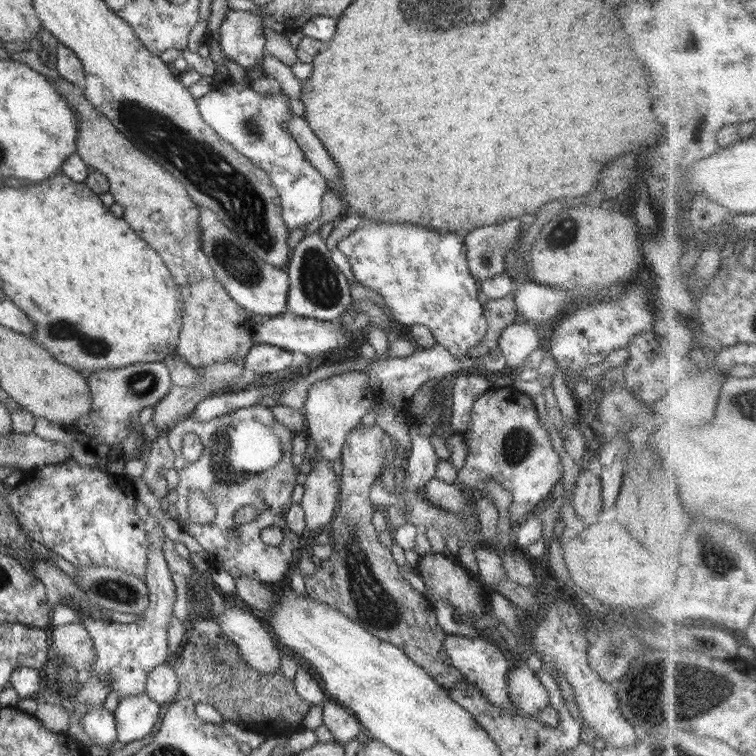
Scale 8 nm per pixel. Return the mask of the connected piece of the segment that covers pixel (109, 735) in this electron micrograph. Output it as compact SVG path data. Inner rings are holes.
M104 704L96 709L90 709L80 716L80 724L88 734L88 743L100 748L107 748L117 739L117 728L113 712L104 708Z

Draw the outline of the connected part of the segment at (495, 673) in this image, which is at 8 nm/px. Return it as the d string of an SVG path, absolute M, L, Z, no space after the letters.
M448 634L441 646L450 657L451 663L466 676L466 680L476 683L480 692L488 698L488 702L503 711L518 712L507 694L507 674L509 667L509 652L502 652L500 647L491 643L485 635L469 638L461 635Z

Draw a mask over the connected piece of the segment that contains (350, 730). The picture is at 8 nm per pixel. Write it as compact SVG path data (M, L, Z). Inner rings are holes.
M331 700L324 704L323 725L341 745L356 739L364 731L360 721L350 711Z

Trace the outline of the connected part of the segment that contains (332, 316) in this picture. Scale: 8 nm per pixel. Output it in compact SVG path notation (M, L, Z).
M319 230L304 237L290 253L285 267L289 276L287 310L303 317L338 321L340 314L351 305L352 296L349 283L340 271L337 261L332 261L331 250L326 247Z

